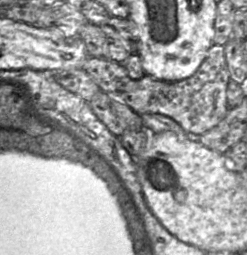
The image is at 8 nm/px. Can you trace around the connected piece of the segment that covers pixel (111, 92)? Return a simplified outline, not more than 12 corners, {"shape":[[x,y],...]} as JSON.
{"shape":[[222,45],[177,82],[134,80],[124,63],[88,57],[100,91],[139,116],[170,117],[199,137],[229,110]]}

